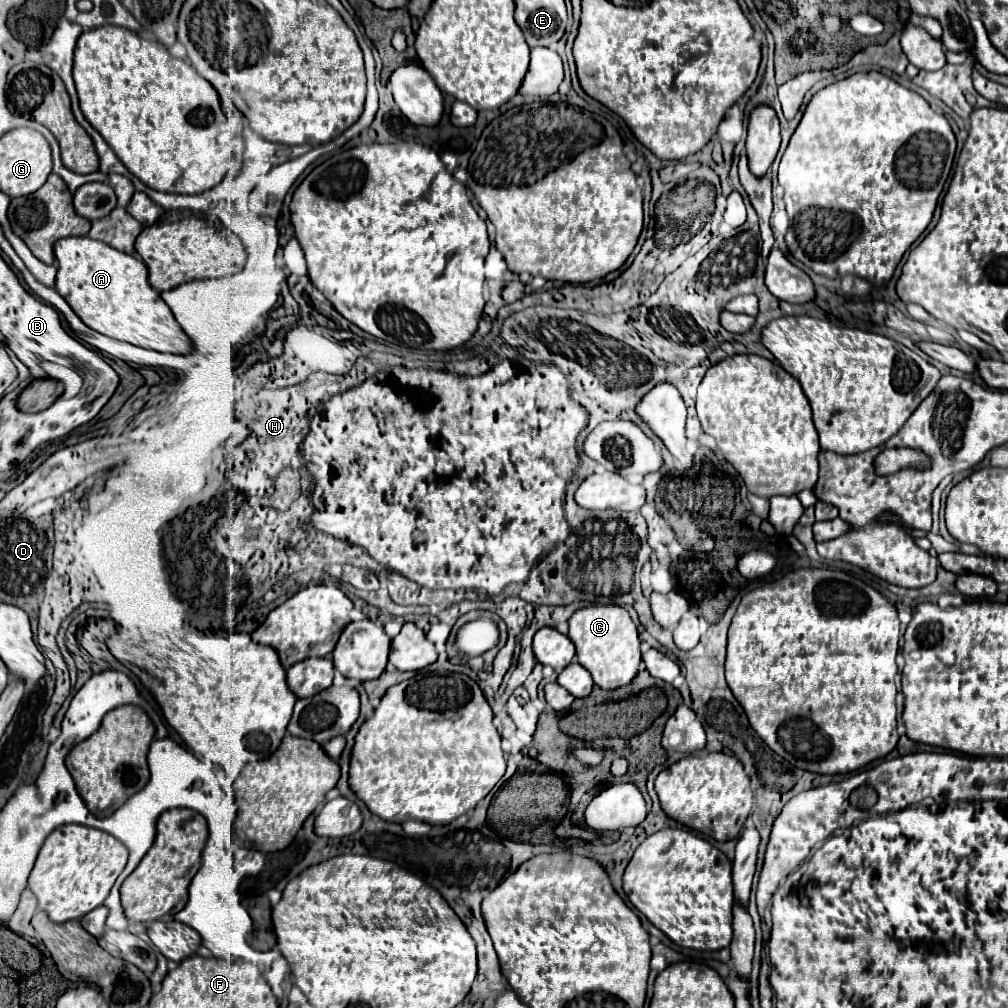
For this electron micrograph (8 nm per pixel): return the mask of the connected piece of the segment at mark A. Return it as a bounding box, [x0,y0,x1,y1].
[54,236,192,354]

